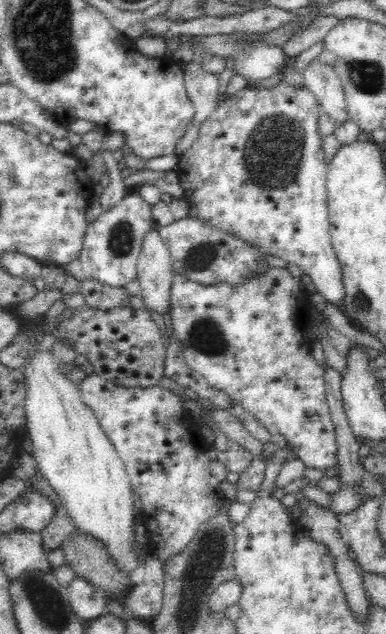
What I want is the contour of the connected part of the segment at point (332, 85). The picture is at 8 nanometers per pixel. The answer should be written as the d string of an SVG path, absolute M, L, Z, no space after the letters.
M312 59L303 70L303 77L303 84L316 96L322 112L332 116L335 126L346 120L345 90L333 65Z

